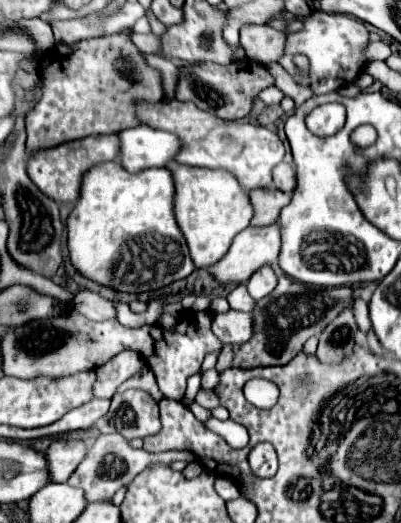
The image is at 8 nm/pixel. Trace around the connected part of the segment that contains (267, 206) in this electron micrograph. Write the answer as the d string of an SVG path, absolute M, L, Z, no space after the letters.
M275 186L251 190L249 198L251 198L251 206L253 206L251 226L269 226L269 224L275 224L277 218L279 218L279 210L283 206L287 206L287 202L291 200L289 194L277 190Z

